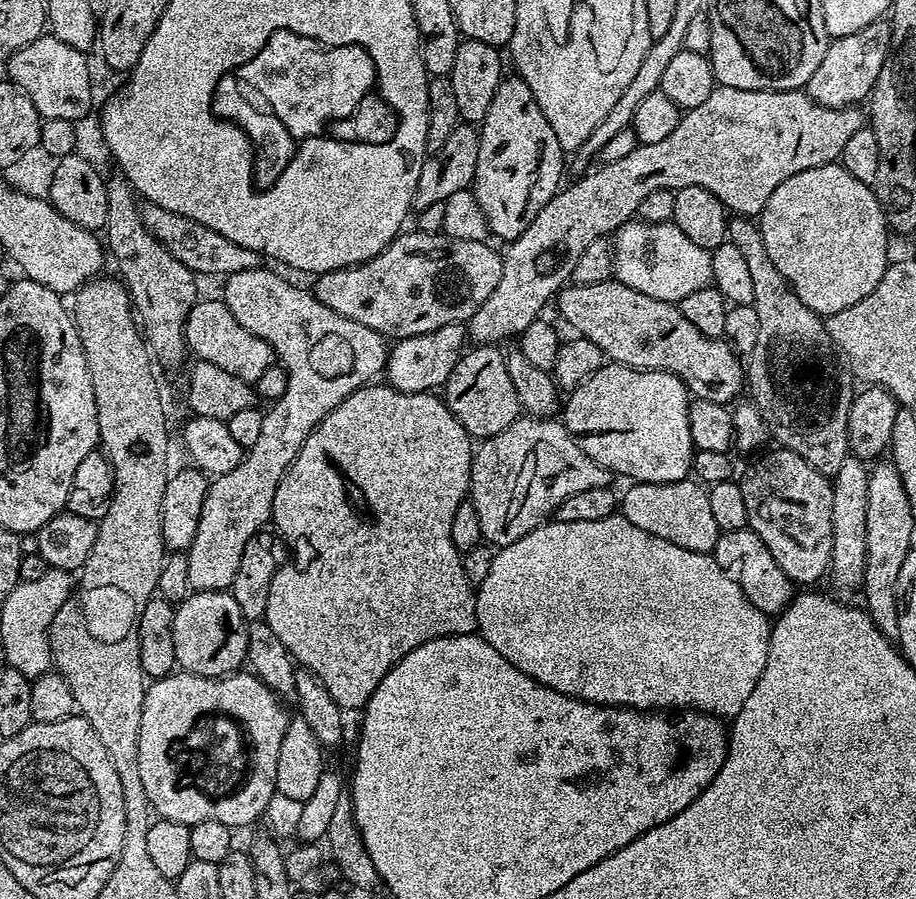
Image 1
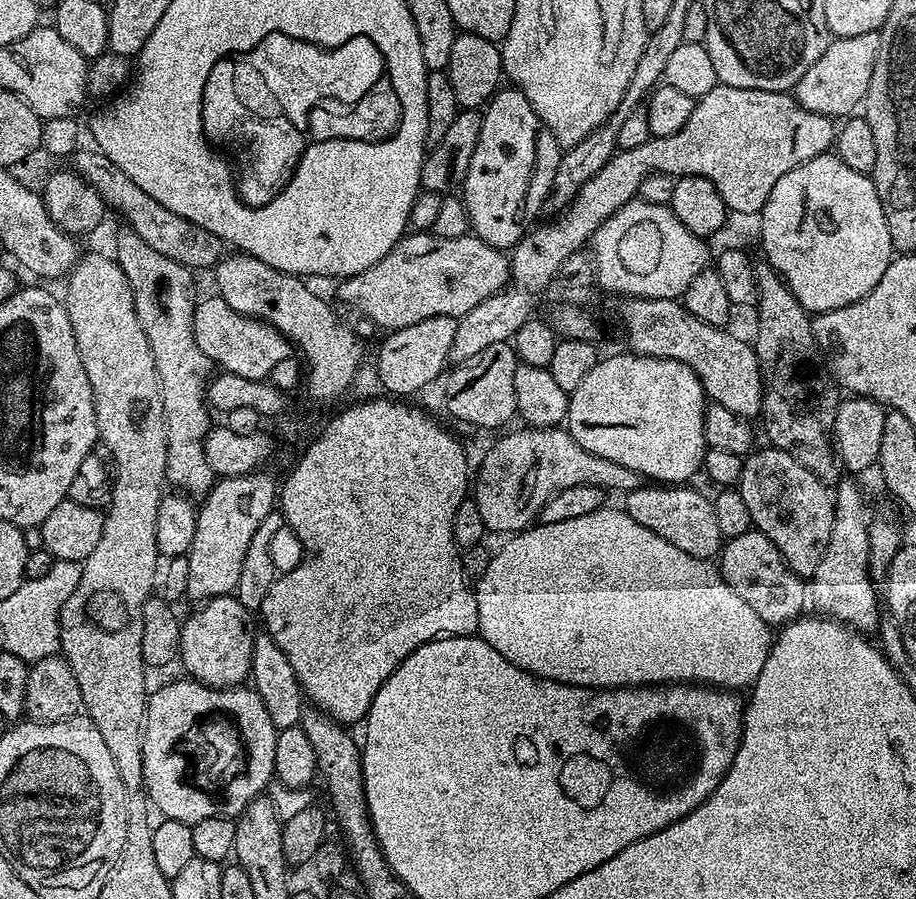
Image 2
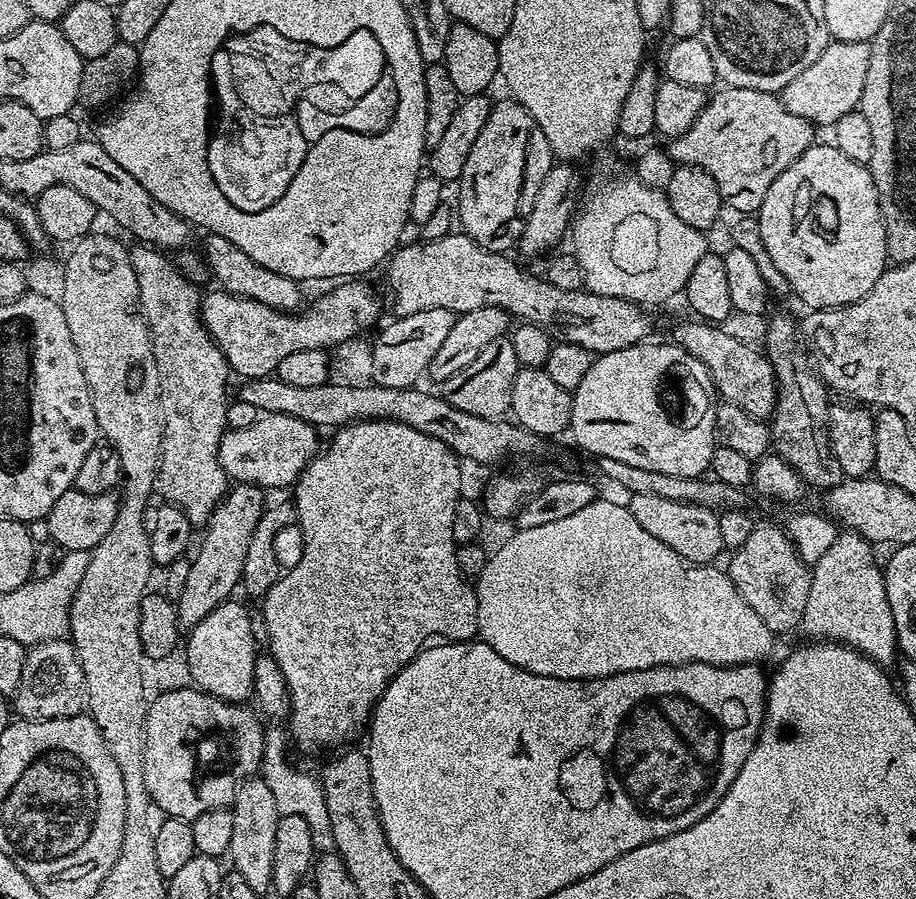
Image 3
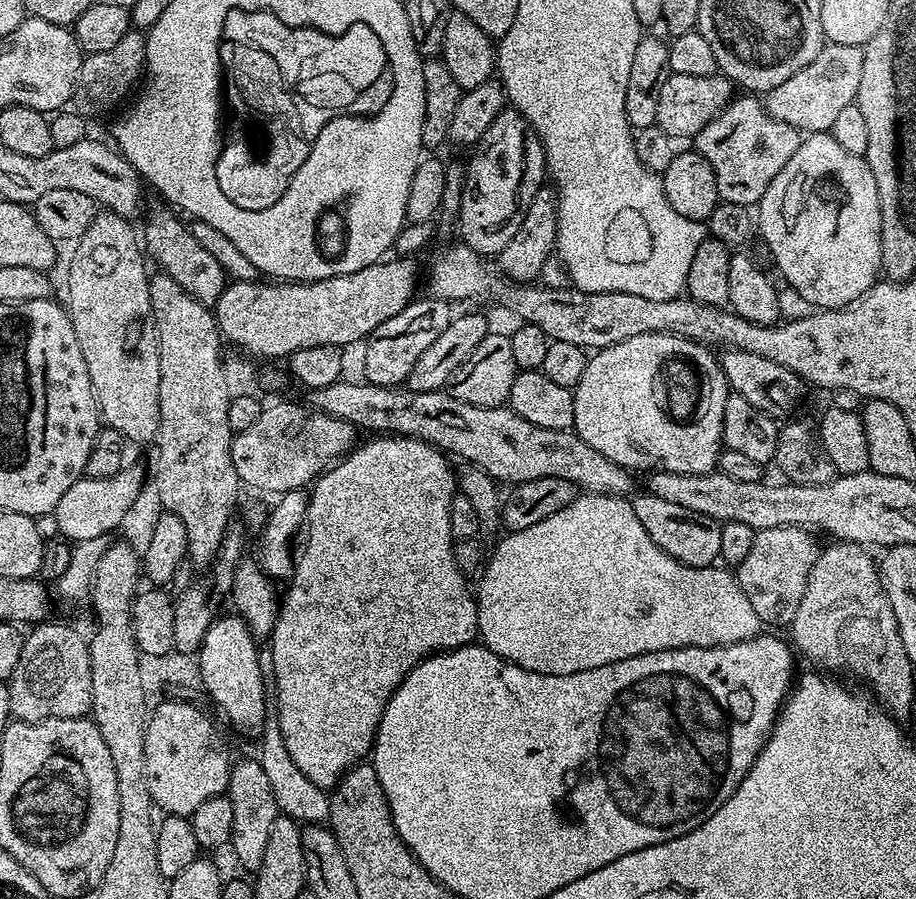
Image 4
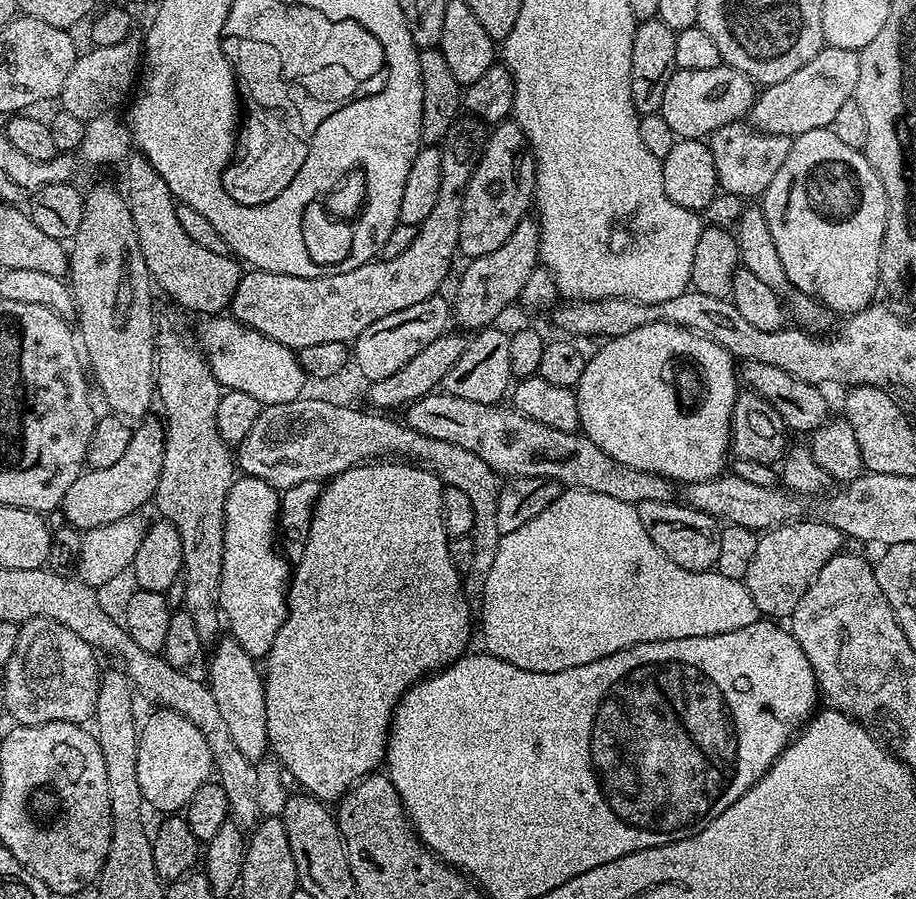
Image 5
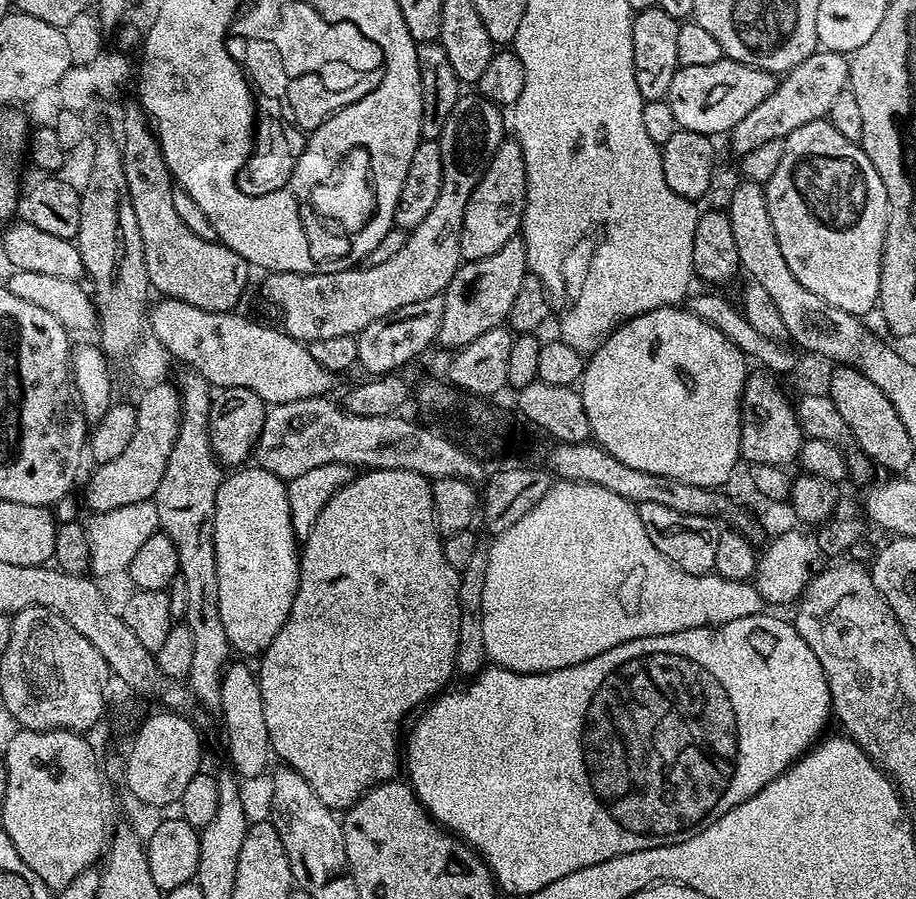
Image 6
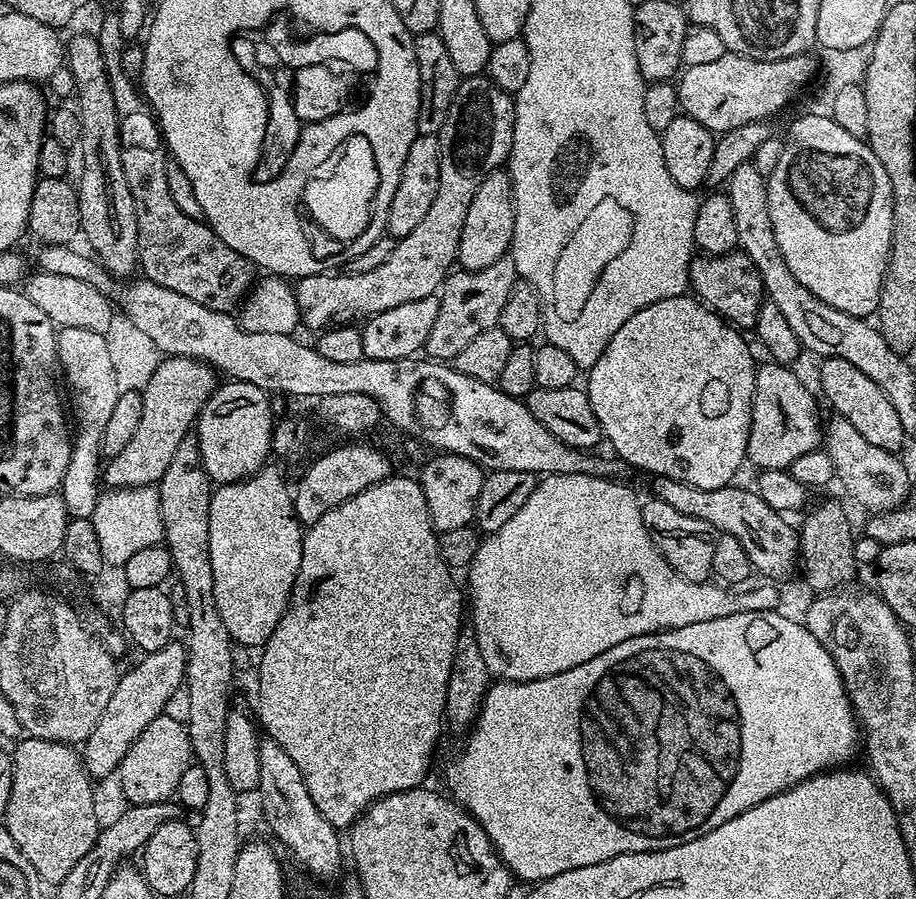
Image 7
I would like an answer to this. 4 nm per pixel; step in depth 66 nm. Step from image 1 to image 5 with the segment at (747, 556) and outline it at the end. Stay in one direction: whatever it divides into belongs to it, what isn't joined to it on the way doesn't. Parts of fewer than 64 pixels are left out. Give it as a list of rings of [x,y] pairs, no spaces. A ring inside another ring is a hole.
[[[815,518],[804,519],[767,529],[760,536],[758,551],[754,553],[750,570],[744,576],[743,581],[750,590],[750,598],[754,598],[754,606],[758,606],[765,617],[772,618],[794,611],[818,570],[822,570],[822,566],[826,566],[826,562],[841,551],[846,539],[844,533],[834,526],[821,524]]]

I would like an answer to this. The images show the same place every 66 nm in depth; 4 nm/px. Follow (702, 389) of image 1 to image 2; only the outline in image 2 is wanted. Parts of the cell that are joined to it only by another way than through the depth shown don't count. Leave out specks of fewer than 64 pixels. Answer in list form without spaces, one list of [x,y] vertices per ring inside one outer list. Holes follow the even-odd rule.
[[[624,298],[620,304],[620,324],[624,327],[624,336],[628,339],[627,347],[638,356],[657,356],[670,358],[690,366],[694,374],[702,382],[705,397],[718,406],[726,406],[726,410],[734,410],[734,414],[745,418],[759,417],[764,406],[764,379],[760,373],[760,363],[756,357],[755,347],[744,340],[739,340],[727,327],[715,328],[702,318],[694,318],[684,308],[679,299],[675,300],[642,300]]]

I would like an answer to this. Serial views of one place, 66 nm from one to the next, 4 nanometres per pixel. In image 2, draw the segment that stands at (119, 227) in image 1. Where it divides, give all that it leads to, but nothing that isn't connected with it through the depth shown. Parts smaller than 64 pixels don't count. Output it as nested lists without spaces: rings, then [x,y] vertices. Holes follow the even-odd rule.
[[[120,226],[116,232],[114,259],[132,287],[134,310],[150,342],[154,366],[160,375],[160,397],[168,435],[167,483],[189,497],[203,498],[218,479],[216,472],[210,470],[210,462],[206,462],[204,449],[204,439],[214,424],[206,395],[208,382],[214,375],[214,365],[202,350],[198,350],[198,342],[194,340],[194,310],[198,295],[192,285],[193,273],[186,266],[174,262],[174,258],[158,254],[158,250],[138,238],[138,234],[127,226]]]

